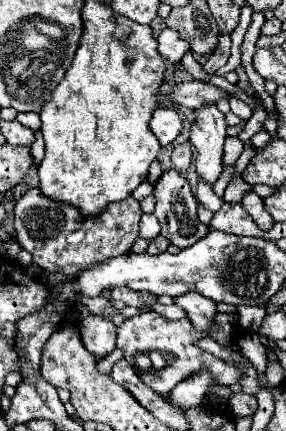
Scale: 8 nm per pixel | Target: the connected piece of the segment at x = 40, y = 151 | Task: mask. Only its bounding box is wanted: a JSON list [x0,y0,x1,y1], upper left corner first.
[31,130,45,164]

